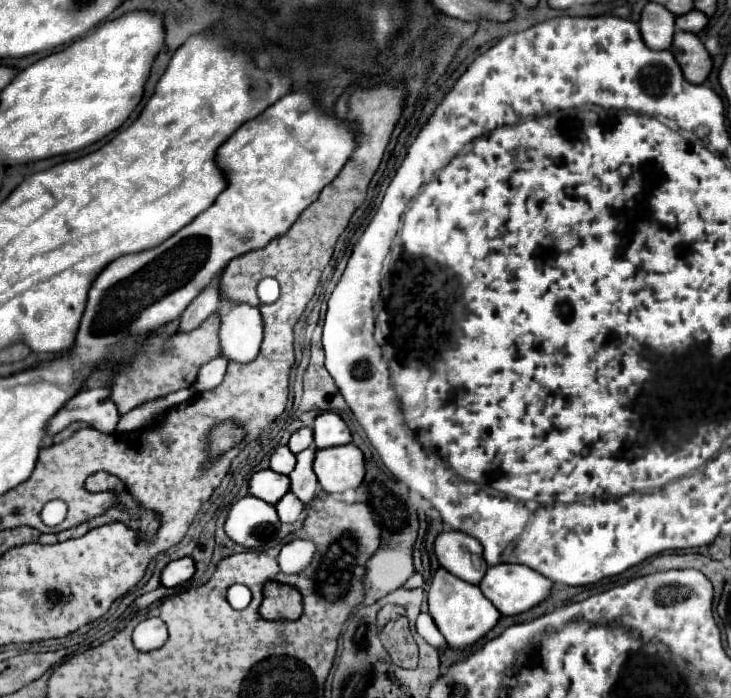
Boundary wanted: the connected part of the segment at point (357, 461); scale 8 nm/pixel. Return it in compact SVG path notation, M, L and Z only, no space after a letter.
M349 443L345 447L317 451L313 469L317 473L319 485L327 493L343 493L361 485L365 477L365 459L359 447Z

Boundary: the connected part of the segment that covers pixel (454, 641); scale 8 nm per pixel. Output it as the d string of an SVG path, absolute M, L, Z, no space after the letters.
M443 567L437 569L431 581L429 589L429 615L433 617L435 625L439 627L441 635L447 639L447 643L457 649L465 651L467 647L475 645L479 639L483 639L499 621L501 613L497 607L481 593L479 587L461 581L459 577L447 573Z

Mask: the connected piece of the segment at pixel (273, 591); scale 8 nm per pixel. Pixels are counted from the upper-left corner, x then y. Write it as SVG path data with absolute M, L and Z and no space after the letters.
M267 581L263 587L263 603L259 607L259 613L267 621L295 621L301 615L301 595L291 585Z

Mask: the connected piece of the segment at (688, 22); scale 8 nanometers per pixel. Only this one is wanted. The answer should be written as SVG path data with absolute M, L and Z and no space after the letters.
M699 11L685 13L683 17L677 17L677 29L679 31L689 31L689 33L699 33L707 25L707 17Z

